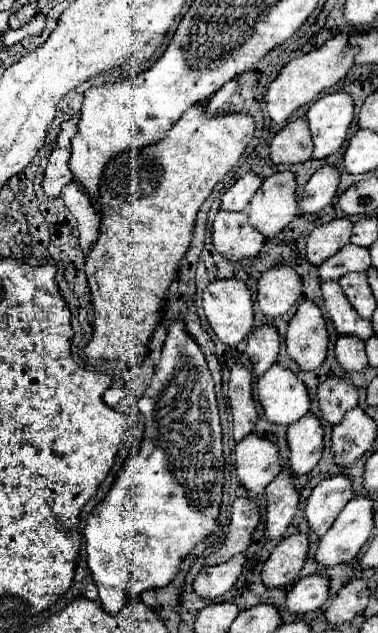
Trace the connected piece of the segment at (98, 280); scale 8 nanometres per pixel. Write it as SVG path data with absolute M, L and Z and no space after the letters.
M197 104L175 122L163 140L141 150L127 150L109 160L99 182L99 238L87 254L85 274L95 308L93 336L85 346L89 358L125 358L137 368L147 352L159 310L165 304L173 274L177 272L183 254L189 248L191 232L199 206L221 182L221 178L239 162L243 150L255 132L255 118L247 112L227 112L211 116L205 104Z

